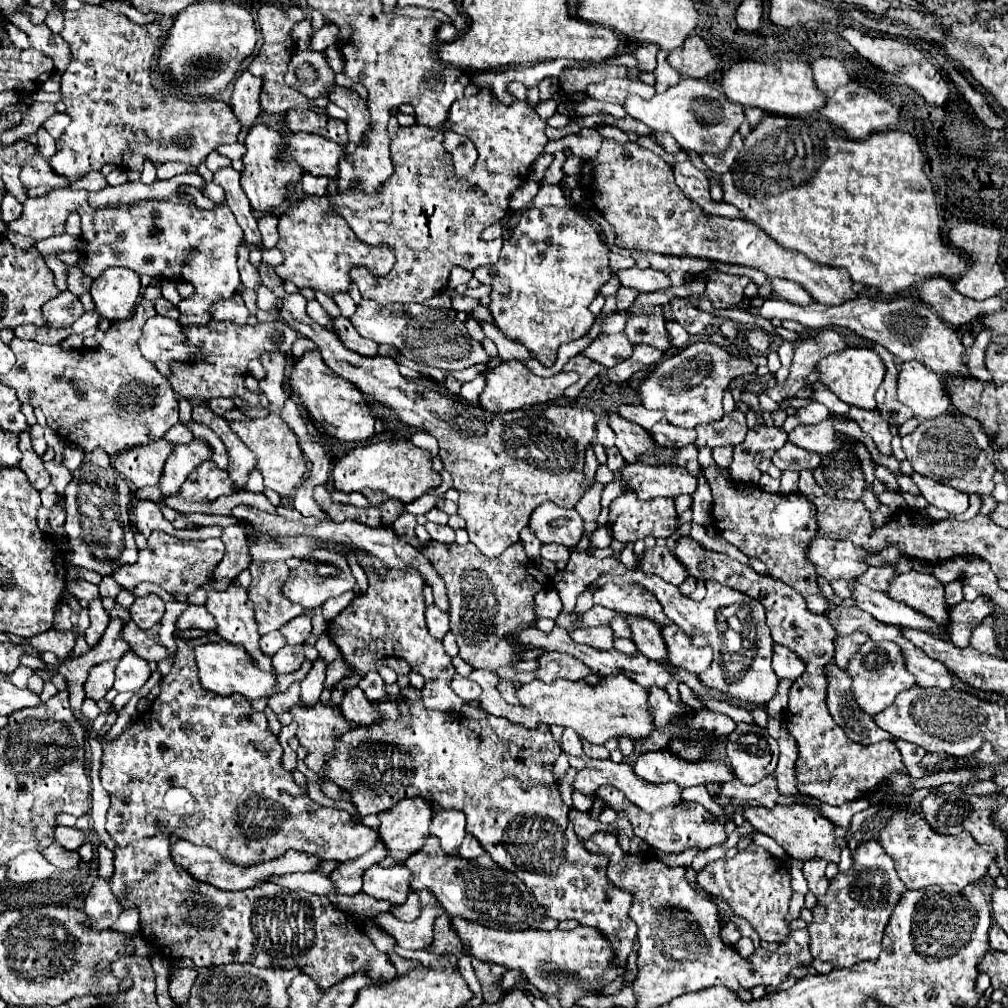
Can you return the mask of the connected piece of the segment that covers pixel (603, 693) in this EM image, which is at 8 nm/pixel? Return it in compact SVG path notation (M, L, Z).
M479 669L479 671L473 671L469 679L477 681L483 689L479 697L483 711L495 717L507 717L509 721L519 723L527 729L535 729L541 723L571 727L577 731L577 735L597 745L603 745L611 737L629 737L633 741L643 741L653 731L653 713L647 701L649 689L643 685L637 685L635 681L629 681L629 677L621 677L621 675L601 677L595 685L589 685L587 681L559 679L555 683L543 683L535 679L517 691L521 701L519 705L511 705L499 695L497 691L499 677L495 675L495 671Z

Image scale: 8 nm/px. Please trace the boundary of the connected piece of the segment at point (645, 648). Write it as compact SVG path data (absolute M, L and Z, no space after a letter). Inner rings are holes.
M631 619L629 621L633 631L633 641L639 647L639 653L649 659L665 661L665 639L661 637L661 629L647 619Z

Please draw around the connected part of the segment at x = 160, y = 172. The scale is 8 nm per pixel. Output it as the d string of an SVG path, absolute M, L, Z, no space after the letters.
M169 161L169 163L161 163L161 165L157 167L157 177L159 177L159 179L171 179L171 177L175 177L175 175L179 175L179 173L187 173L187 171L197 171L197 169L195 169L195 167L189 167L189 165L185 165L185 163Z

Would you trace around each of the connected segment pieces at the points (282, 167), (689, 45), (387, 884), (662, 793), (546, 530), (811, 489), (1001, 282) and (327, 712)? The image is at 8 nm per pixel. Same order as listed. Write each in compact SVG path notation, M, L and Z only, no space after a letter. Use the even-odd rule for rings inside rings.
M263 123L253 125L245 139L245 147L247 147L247 153L243 155L245 169L241 173L241 187L247 193L251 207L255 211L279 211L287 193L291 191L289 187L293 187L301 181L303 171L293 163L281 161L281 155L287 149L287 143L285 143L283 135L269 125L263 125Z
M691 35L681 49L673 49L667 61L681 73L681 77L703 79L717 71L715 55L711 53L709 45L697 35Z
M373 865L363 875L363 893L375 899L385 899L393 905L401 905L405 903L409 891L409 869L403 865L389 869Z
M587 759L587 767L581 769L575 777L575 791L583 793L583 795L593 795L601 785L611 785L615 789L619 789L631 803L635 803L637 807L645 809L645 811L651 811L655 813L657 809L665 809L669 805L681 805L685 803L681 799L681 793L683 793L683 787L679 787L677 783L669 781L669 783L649 783L649 781L643 781L637 777L637 773L633 771L633 767L629 763L613 763L611 759Z
M551 501L539 505L529 517L529 527L541 543L563 543L567 547L575 547L579 543L583 525L585 521L575 509L561 509Z
M801 471L799 473L799 491L815 505L817 509L817 521L819 521L819 533L827 535L827 537L835 537L835 539L851 539L857 547L863 547L867 551L881 551L881 545L887 543L891 537L887 527L881 529L883 533L879 533L873 523L871 523L871 513L865 509L865 505L861 501L847 501L847 499L831 499L829 495L825 495L823 491L819 491L819 485L815 483L811 471Z
M963 221L961 225L957 225L949 231L949 239L953 241L953 245L961 247L965 253L971 255L969 269L955 283L955 289L961 295L965 295L969 299L975 299L975 301L983 301L987 297L999 295L1005 289L1007 275L997 261L999 247L1001 247L1001 237L1003 237L1003 233L993 231L993 225L985 225L985 223L977 223L977 221Z
M317 701L317 705L311 707L301 703L293 705L289 713L299 725L295 737L307 749L305 765L323 777L325 759L333 751L333 739L355 727L353 721L347 721L337 707L323 701Z

